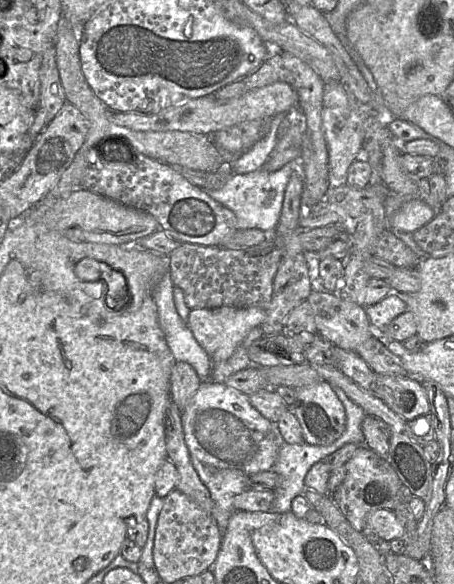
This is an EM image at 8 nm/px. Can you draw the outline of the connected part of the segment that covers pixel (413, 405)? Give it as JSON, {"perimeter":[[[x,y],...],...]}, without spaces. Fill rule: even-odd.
{"perimeter":[[[376,374],[374,394],[407,422],[430,410],[422,382],[413,376]]]}

